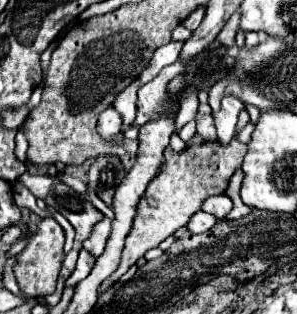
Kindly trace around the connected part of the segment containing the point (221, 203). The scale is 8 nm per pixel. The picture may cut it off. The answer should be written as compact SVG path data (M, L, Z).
M223 194L207 198L203 202L201 210L213 214L218 220L223 220L232 209L232 205L231 199Z

